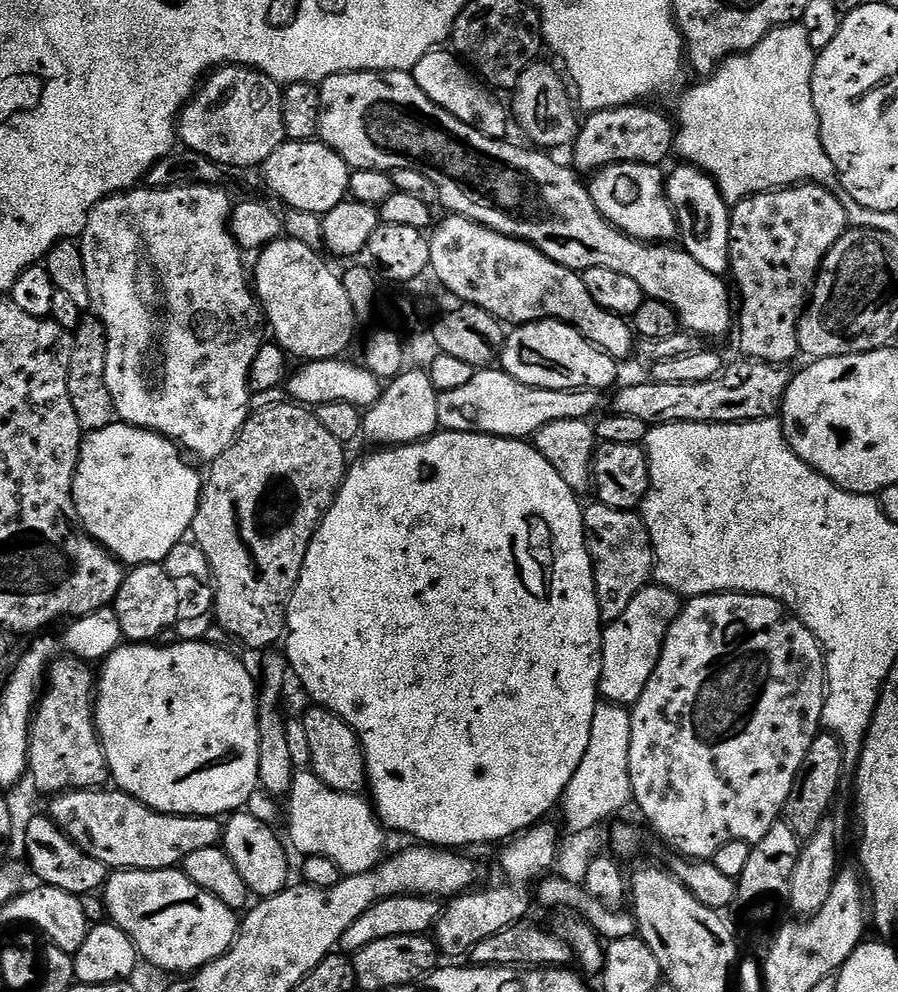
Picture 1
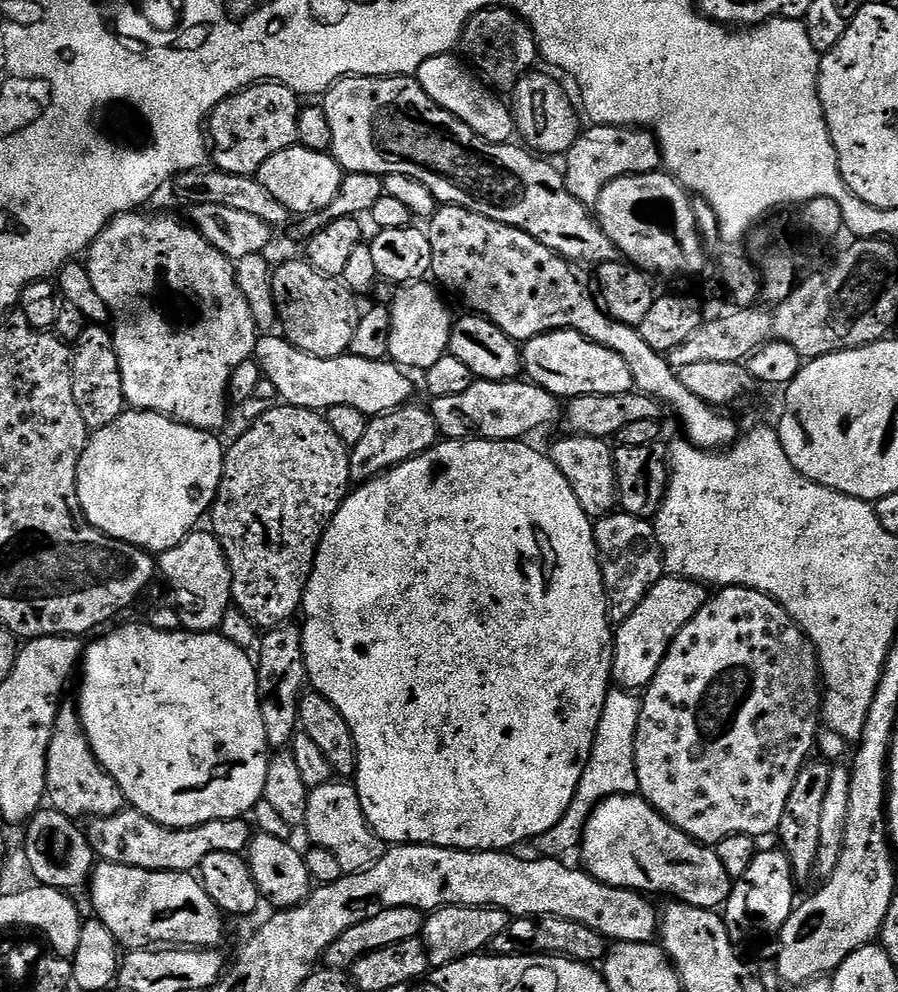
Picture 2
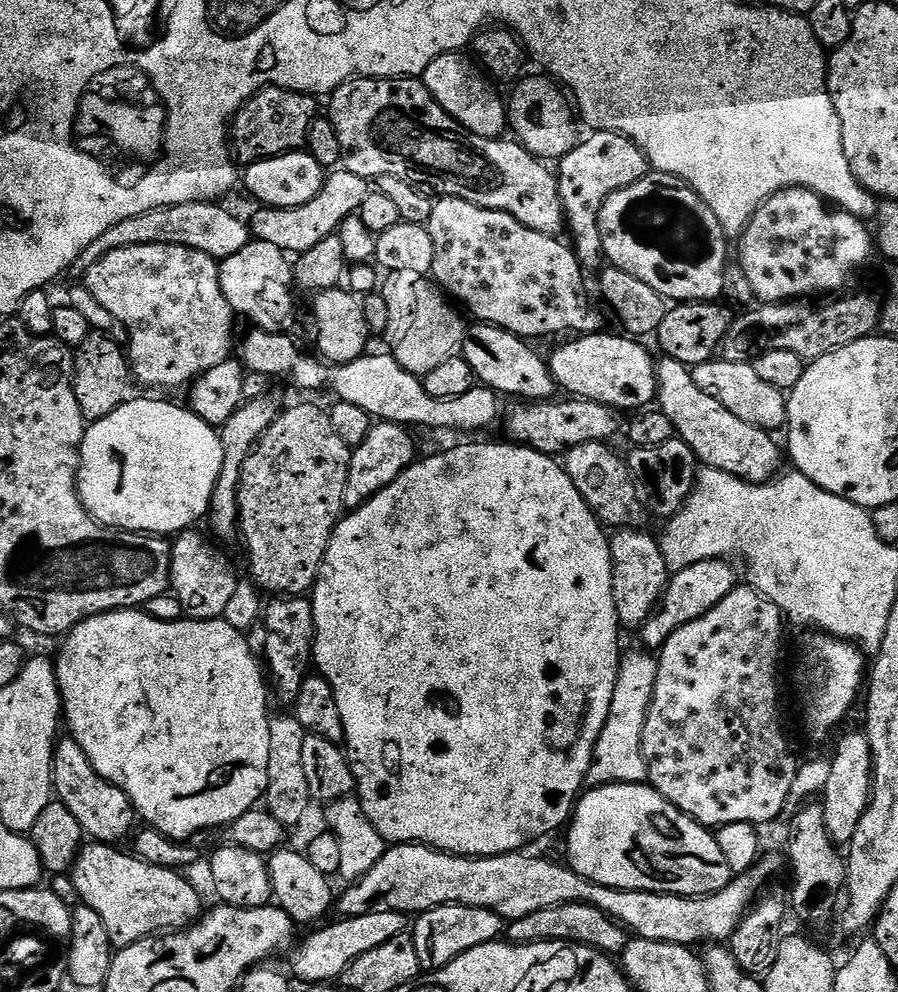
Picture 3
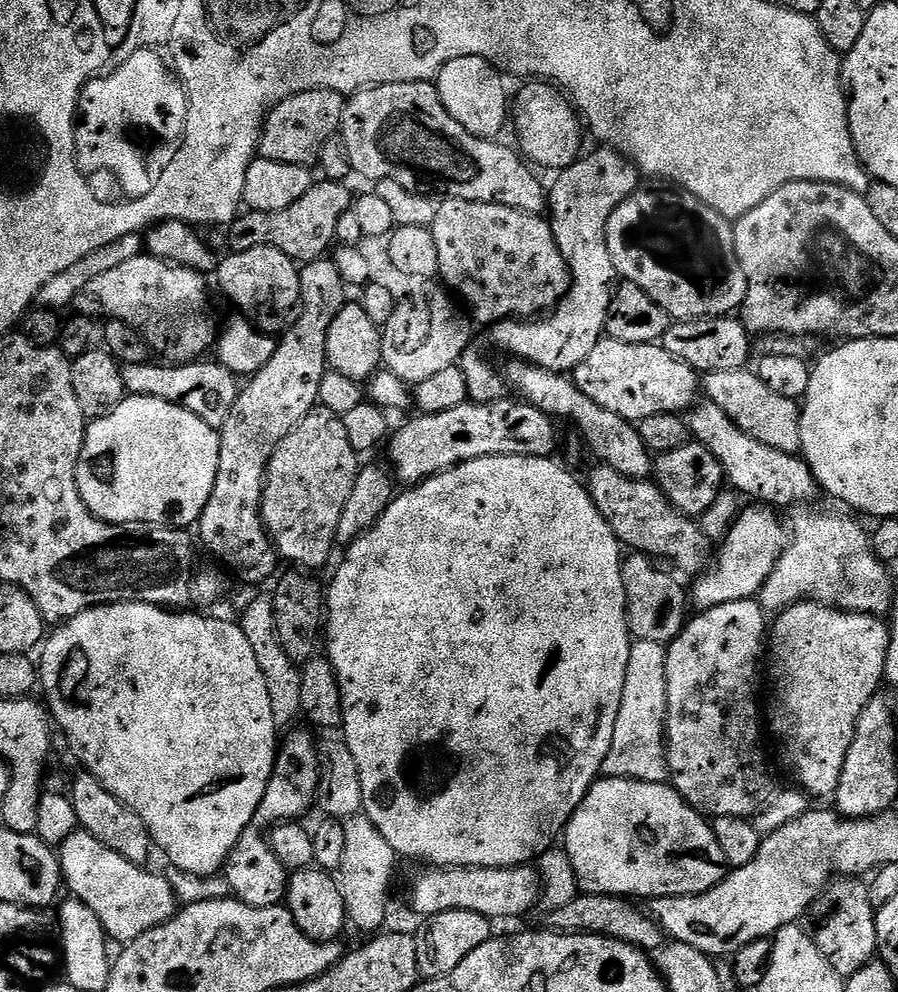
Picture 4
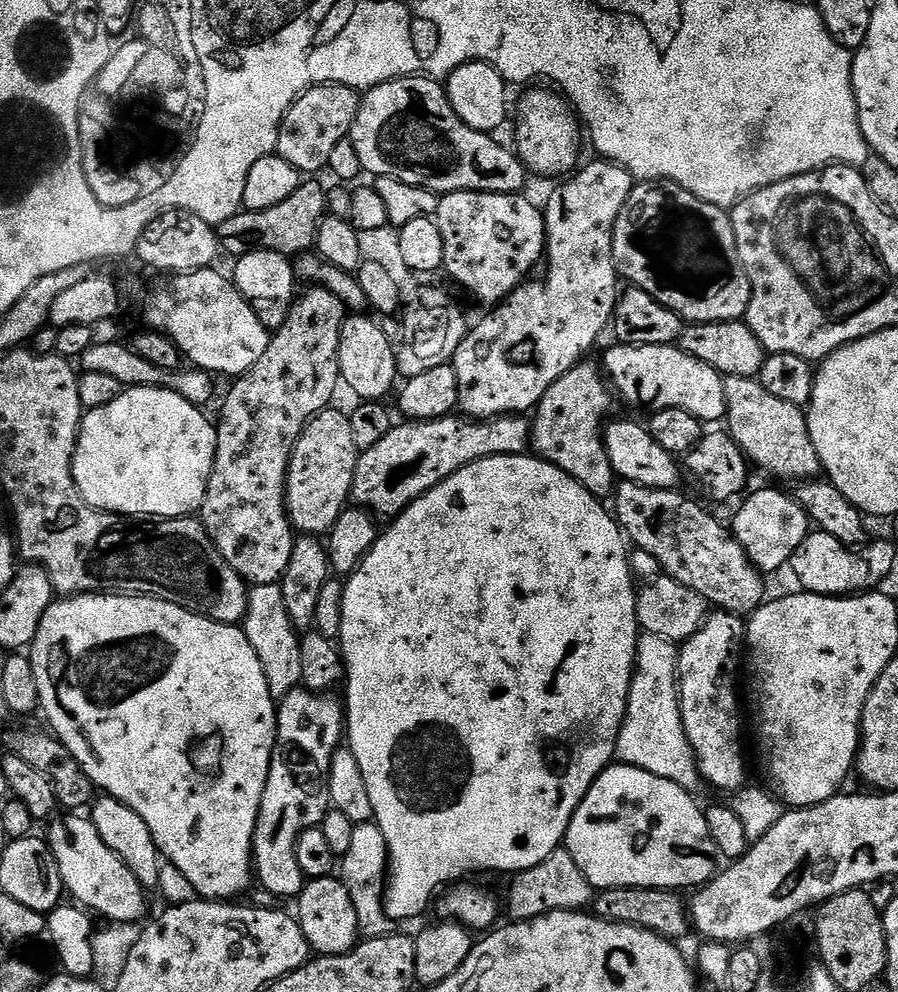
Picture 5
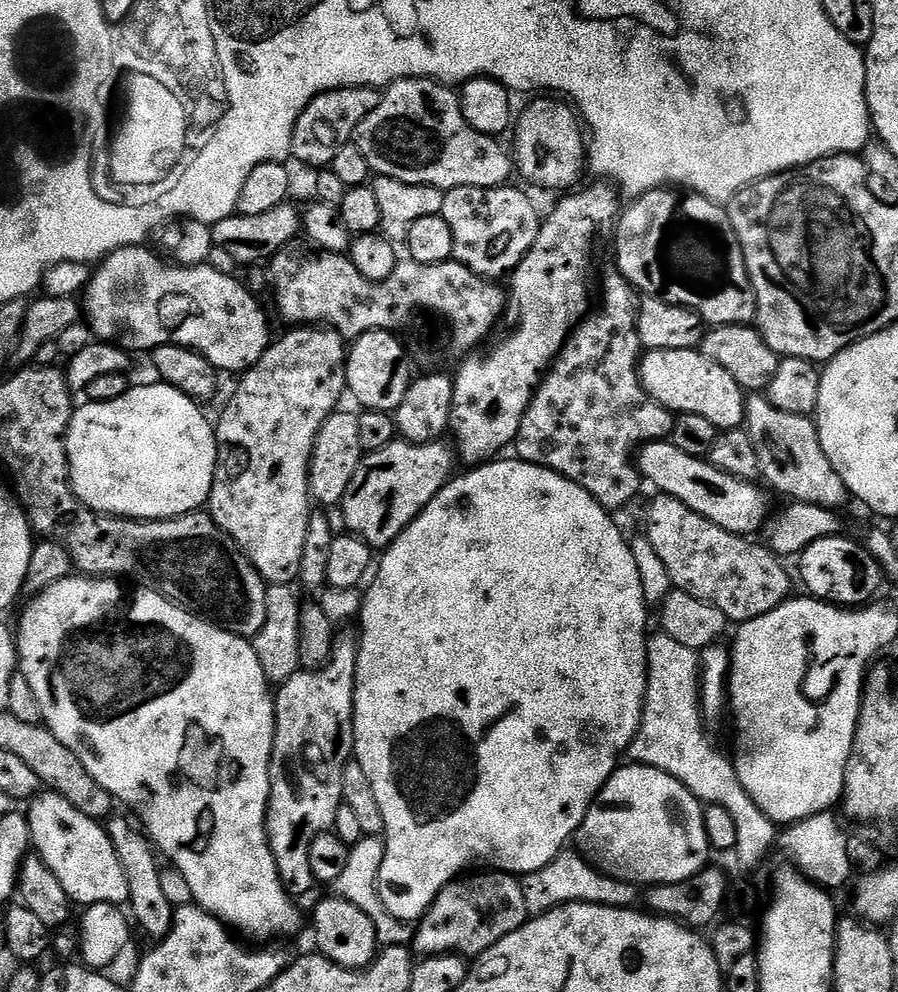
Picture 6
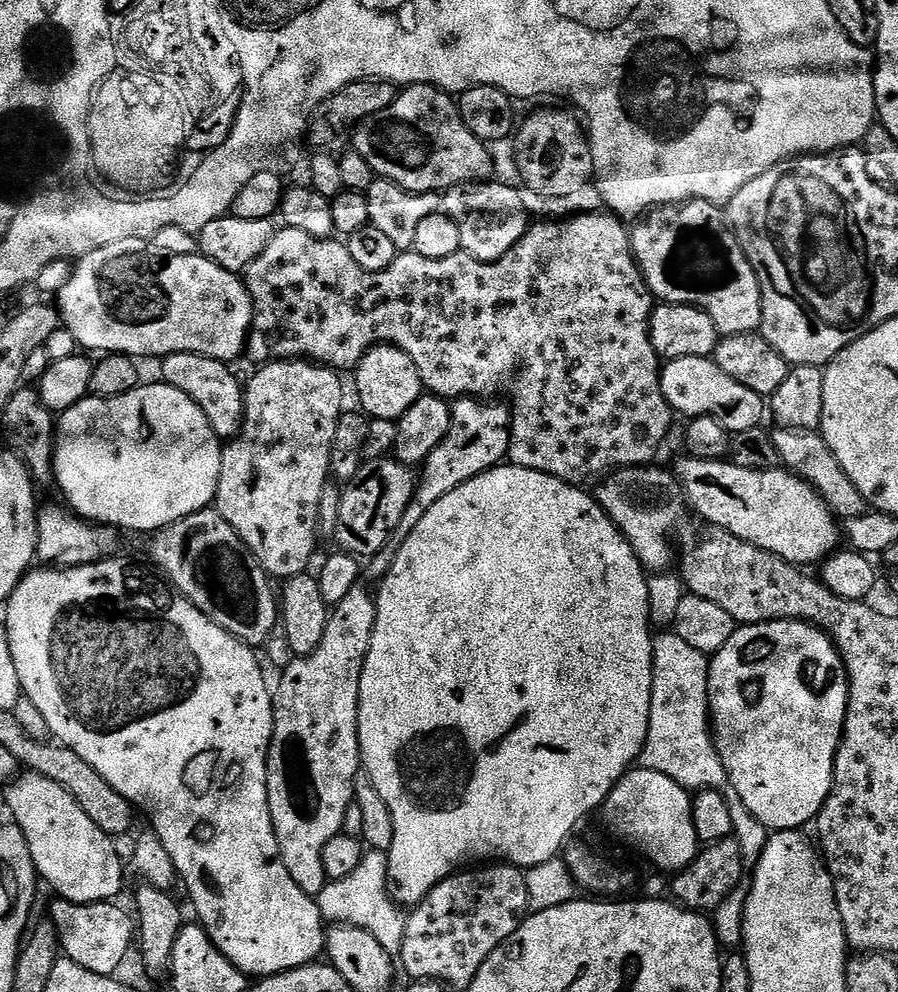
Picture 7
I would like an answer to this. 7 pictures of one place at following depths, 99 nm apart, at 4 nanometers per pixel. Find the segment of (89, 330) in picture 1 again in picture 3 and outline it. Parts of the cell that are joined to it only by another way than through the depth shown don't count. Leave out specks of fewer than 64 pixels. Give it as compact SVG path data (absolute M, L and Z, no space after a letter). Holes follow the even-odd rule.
M94 334L86 338L86 342L82 342L80 348L75 349L76 365L72 375L72 385L85 421L91 422L106 418L106 414L114 414L118 406L133 399L134 368L133 365L132 368L128 365L129 353L127 351L124 353L120 348L123 348L121 341L103 334Z

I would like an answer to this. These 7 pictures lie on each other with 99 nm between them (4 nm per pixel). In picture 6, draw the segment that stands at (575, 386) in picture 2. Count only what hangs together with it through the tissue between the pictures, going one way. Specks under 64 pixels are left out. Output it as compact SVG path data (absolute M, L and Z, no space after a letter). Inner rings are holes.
M697 349L645 351L638 365L638 379L648 396L673 414L702 414L702 418L707 418L718 430L743 425L746 403L744 389L738 386L738 382L734 382L734 378L730 378L728 371L718 366L718 362L710 362L710 358L703 356Z

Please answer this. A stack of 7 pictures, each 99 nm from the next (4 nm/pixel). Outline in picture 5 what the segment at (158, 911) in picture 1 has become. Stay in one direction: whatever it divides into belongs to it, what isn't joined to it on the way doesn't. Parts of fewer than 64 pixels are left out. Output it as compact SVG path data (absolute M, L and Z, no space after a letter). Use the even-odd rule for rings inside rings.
M68 814L65 820L56 818L47 825L46 841L57 860L58 870L64 882L67 895L79 902L85 909L97 916L105 916L104 920L134 923L145 919L144 911L148 908L146 890L134 878L132 871L118 858L102 838L98 838L98 830L94 830L91 819L80 814Z

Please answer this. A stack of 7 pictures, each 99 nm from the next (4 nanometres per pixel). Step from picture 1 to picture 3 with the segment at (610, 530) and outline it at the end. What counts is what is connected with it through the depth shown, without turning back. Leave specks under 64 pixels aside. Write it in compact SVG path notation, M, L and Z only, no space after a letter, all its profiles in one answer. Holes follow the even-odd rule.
M620 530L611 537L612 545L612 573L614 574L614 606L618 610L621 629L639 630L656 611L661 596L664 595L670 579L666 566L666 558L662 558L660 541L655 535L651 536L648 530Z

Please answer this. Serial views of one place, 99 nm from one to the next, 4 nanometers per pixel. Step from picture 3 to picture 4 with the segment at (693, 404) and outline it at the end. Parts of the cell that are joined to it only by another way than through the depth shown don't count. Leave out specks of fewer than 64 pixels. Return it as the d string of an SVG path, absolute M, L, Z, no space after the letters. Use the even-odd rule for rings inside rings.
M705 399L703 402L697 403L687 413L686 419L691 439L697 440L698 443L706 446L718 458L718 462L722 462L725 481L731 487L733 484L737 488L735 491L741 497L743 497L742 495L749 496L752 499L749 501L761 502L768 506L777 506L776 504L800 504L796 506L804 506L807 505L804 504L807 500L814 499L816 492L818 493L816 479L810 470L810 466L804 461L803 455L794 452L783 452L774 446L766 446L766 442L758 442L758 438L750 438L750 434L746 434L746 430L739 428L728 417L726 410L722 410L722 406L718 406L713 400Z

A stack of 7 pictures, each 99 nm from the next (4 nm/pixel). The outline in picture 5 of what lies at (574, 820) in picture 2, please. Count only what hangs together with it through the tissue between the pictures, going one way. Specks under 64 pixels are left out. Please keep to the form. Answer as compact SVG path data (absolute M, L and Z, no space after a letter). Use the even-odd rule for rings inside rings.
M644 632L636 643L636 671L632 674L615 759L650 774L658 774L658 778L666 778L696 794L702 788L702 777L700 767L696 765L696 755L682 726L680 683L676 680L677 655L677 645L666 638L658 638L658 634Z

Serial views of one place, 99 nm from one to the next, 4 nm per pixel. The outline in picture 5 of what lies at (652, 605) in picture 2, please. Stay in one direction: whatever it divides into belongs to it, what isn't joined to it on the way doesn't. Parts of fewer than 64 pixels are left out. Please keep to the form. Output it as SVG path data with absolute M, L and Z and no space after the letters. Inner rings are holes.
M760 488L757 492L751 492L743 497L744 505L737 510L736 517L730 523L730 531L753 566L760 569L761 573L769 574L791 561L794 550L798 550L798 546L802 546L808 537L810 521L800 501L789 493L788 497L776 488Z

